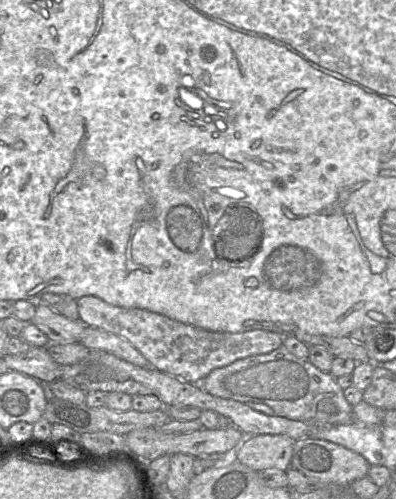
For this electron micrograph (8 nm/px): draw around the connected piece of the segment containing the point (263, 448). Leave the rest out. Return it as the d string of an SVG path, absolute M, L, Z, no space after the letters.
M287 435L245 436L236 449L236 460L256 472L269 469L286 471L291 467L295 441Z

